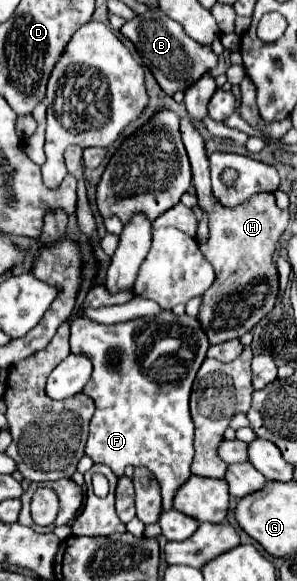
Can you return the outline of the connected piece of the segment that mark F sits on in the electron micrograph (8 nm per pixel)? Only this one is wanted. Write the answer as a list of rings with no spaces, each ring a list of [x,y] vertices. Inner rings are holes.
[[[161,311],[161,315],[157,317],[141,317],[137,321],[119,325],[103,325],[91,319],[77,319],[71,323],[71,353],[83,353],[93,363],[93,375],[83,387],[83,393],[87,393],[95,401],[97,411],[91,419],[91,433],[85,445],[85,455],[91,457],[95,463],[105,463],[107,467],[111,467],[115,475],[123,475],[123,469],[127,465],[143,465],[151,469],[161,485],[165,511],[173,507],[175,489],[183,485],[191,475],[189,465],[193,461],[195,425],[189,413],[189,393],[197,369],[205,359],[207,347],[209,341],[205,333],[201,333],[197,319],[187,315],[175,317],[171,311]],[[165,337],[183,337],[183,343],[179,349],[167,353],[157,345]]]

